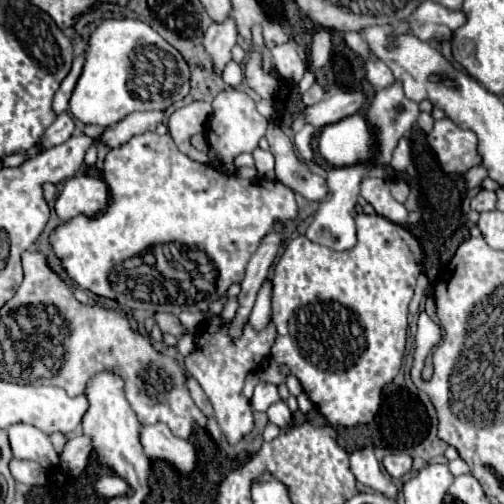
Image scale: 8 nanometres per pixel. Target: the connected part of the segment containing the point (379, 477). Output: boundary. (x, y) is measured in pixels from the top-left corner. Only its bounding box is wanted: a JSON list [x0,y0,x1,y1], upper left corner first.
[350,448,398,500]

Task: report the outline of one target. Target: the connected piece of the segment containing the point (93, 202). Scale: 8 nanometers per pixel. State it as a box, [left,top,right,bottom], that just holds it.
[54,174,108,222]

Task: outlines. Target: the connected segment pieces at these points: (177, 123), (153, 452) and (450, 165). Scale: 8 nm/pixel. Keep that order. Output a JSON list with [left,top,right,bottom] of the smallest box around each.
[[168,100,212,162],[140,424,196,474],[426,118,482,174]]

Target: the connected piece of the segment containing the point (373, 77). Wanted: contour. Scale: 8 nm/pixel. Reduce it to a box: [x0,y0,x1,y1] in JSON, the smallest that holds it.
[366,60,394,88]

